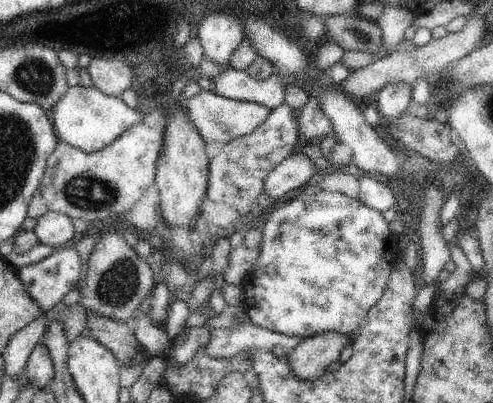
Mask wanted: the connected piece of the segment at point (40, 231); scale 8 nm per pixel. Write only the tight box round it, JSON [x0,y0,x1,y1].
[33,211,74,248]

